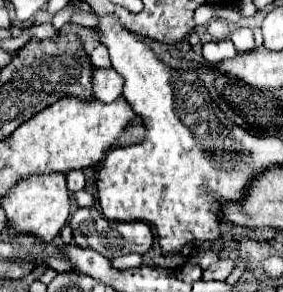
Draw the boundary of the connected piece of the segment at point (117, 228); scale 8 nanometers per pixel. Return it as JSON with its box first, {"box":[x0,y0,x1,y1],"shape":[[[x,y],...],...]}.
{"box":[70,206,154,260],"shape":[[[94,206],[78,208],[70,218],[70,228],[72,228],[72,234],[74,234],[76,246],[92,248],[92,250],[100,252],[102,256],[106,256],[108,260],[118,258],[118,256],[126,256],[130,252],[146,254],[152,248],[152,242],[154,242],[152,230],[146,222],[112,222],[112,220],[106,220],[102,216],[102,212]]]}

